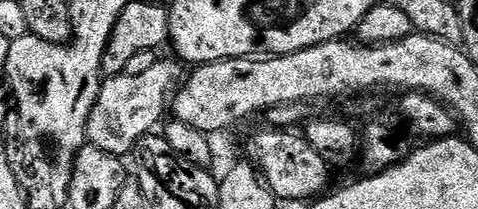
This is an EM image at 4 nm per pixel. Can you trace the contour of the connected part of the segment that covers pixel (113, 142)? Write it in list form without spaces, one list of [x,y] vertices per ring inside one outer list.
[[[170,58],[157,59],[153,69],[147,69],[145,73],[137,75],[124,73],[122,75],[108,76],[104,80],[101,93],[97,97],[97,104],[89,115],[89,125],[86,126],[87,140],[90,146],[102,149],[110,155],[125,157],[130,150],[132,152],[138,146],[144,136],[150,134],[156,128],[154,126],[162,119],[166,109],[168,112],[171,100],[185,78],[184,64],[176,58]]]

